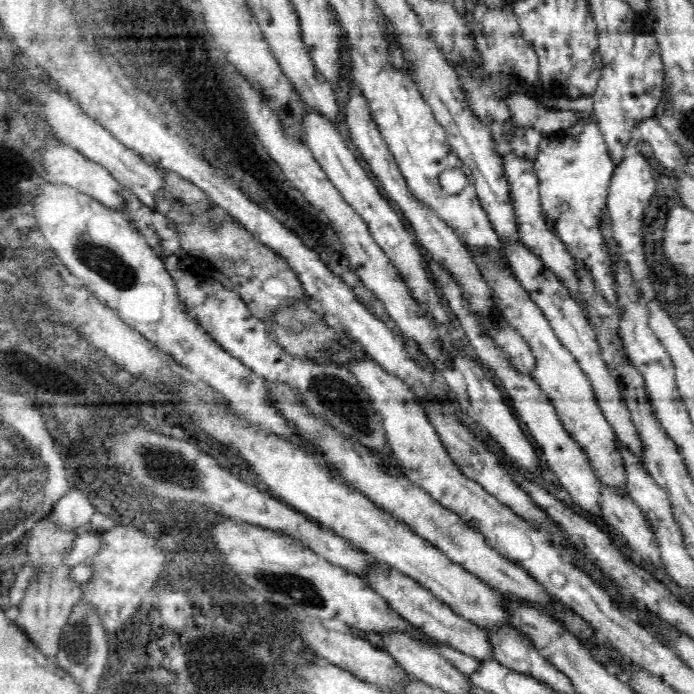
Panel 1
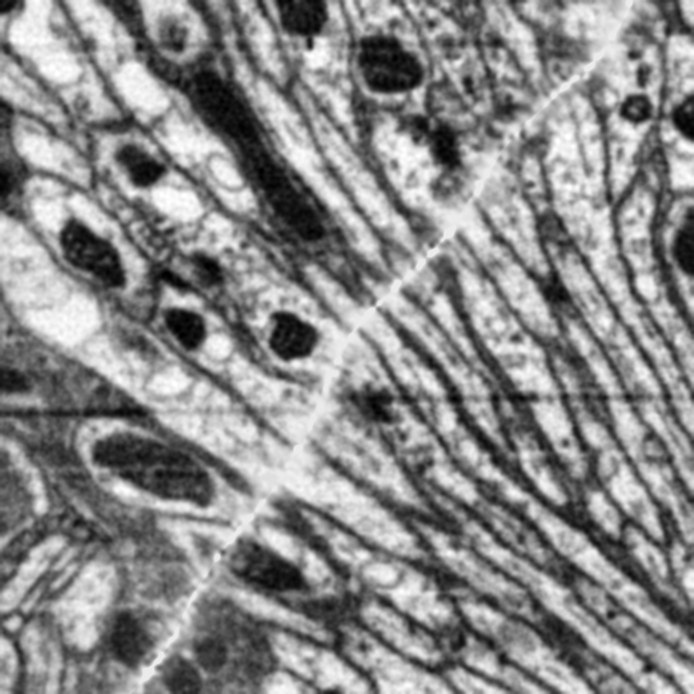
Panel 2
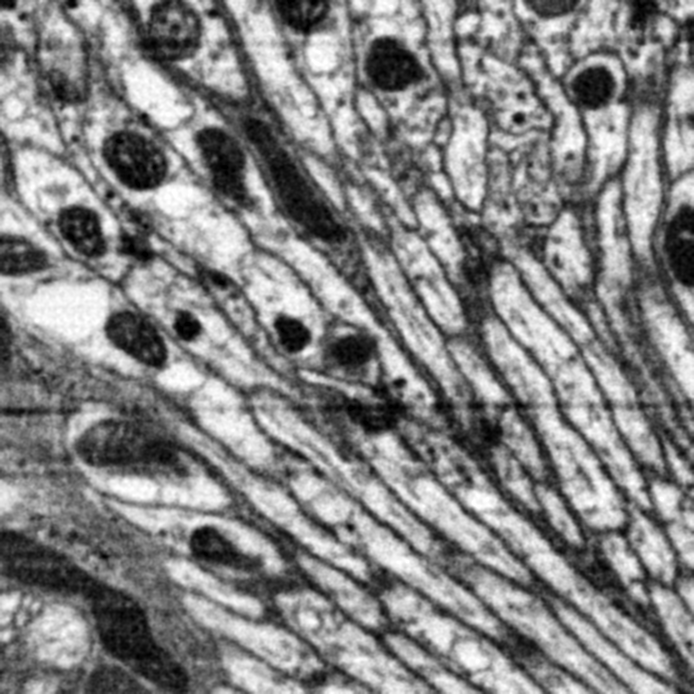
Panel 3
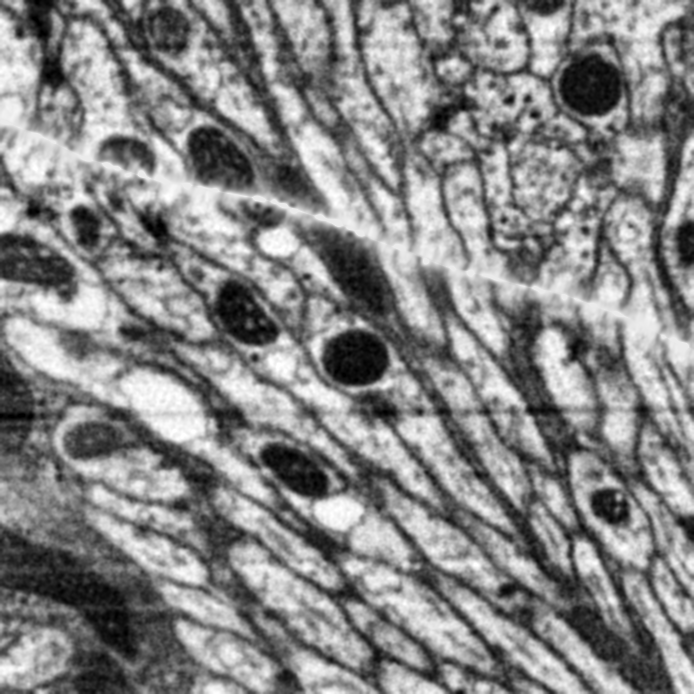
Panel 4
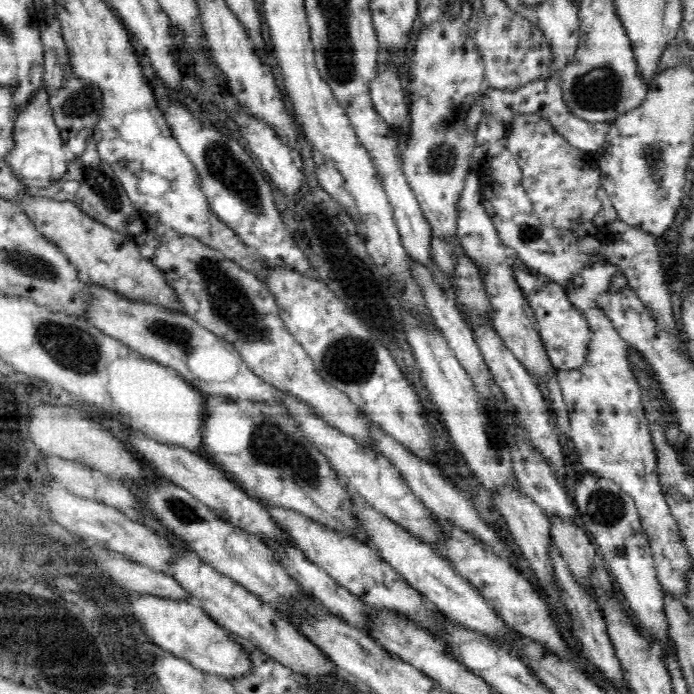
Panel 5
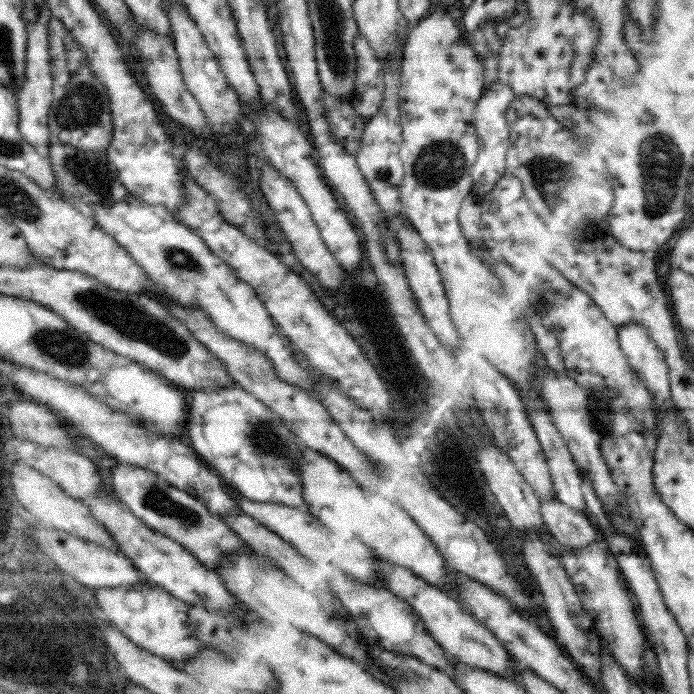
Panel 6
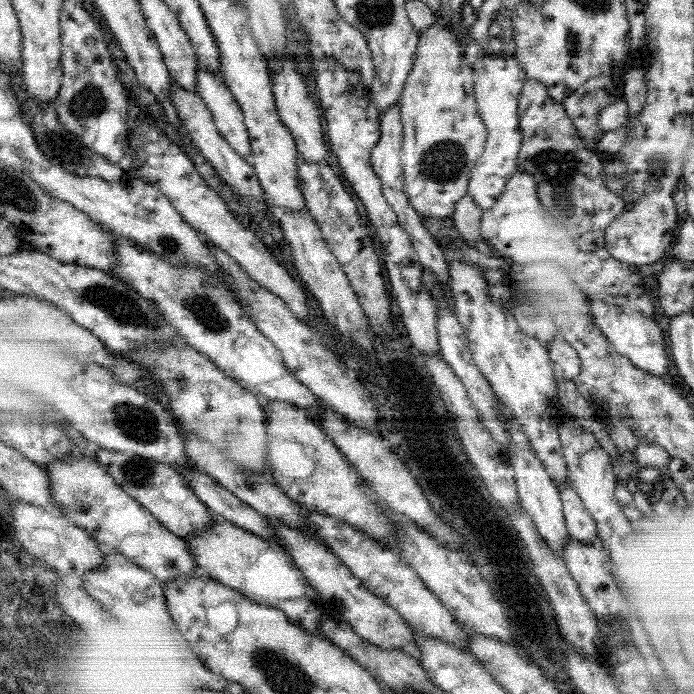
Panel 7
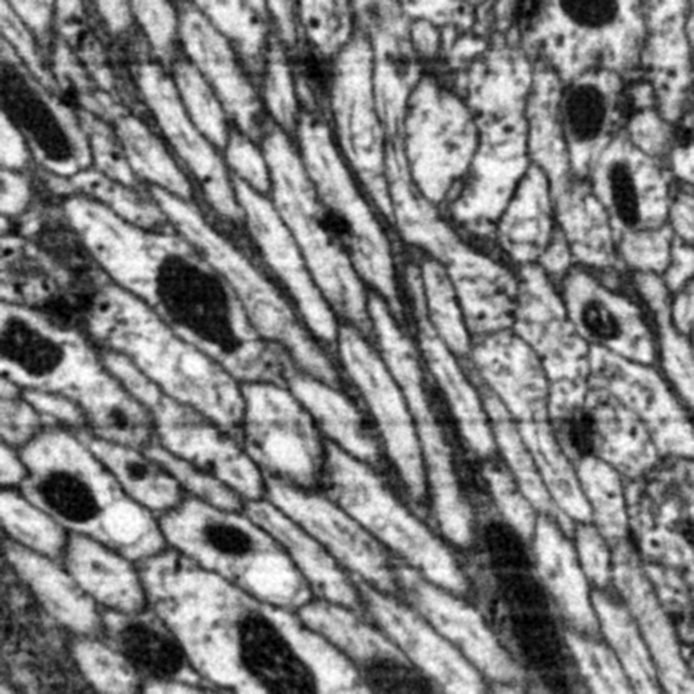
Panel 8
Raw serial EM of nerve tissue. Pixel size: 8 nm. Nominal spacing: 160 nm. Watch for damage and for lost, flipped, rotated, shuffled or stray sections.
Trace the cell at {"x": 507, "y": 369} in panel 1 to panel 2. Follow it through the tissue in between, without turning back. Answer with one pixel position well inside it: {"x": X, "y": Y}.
{"x": 602, "y": 511}

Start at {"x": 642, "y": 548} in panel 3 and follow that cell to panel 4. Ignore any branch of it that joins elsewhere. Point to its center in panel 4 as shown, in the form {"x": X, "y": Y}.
{"x": 678, "y": 606}

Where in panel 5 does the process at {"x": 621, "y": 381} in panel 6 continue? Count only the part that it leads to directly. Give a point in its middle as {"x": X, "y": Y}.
{"x": 566, "y": 334}

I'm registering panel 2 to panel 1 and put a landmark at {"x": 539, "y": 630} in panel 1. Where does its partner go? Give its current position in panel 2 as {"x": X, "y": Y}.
{"x": 543, "y": 625}

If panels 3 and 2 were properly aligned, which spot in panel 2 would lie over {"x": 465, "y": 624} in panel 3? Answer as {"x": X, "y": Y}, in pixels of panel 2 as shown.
{"x": 469, "y": 619}

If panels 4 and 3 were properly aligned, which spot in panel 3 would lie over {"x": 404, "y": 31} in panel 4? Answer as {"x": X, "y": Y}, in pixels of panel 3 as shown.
{"x": 409, "y": 33}

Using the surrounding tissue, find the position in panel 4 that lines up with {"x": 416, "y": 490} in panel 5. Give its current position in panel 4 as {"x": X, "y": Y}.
{"x": 421, "y": 492}

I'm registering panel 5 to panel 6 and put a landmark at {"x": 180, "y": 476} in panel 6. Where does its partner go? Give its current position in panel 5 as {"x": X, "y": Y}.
{"x": 183, "y": 472}

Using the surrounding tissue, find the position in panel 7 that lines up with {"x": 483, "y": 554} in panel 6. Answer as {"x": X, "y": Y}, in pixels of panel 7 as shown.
{"x": 480, "y": 558}

